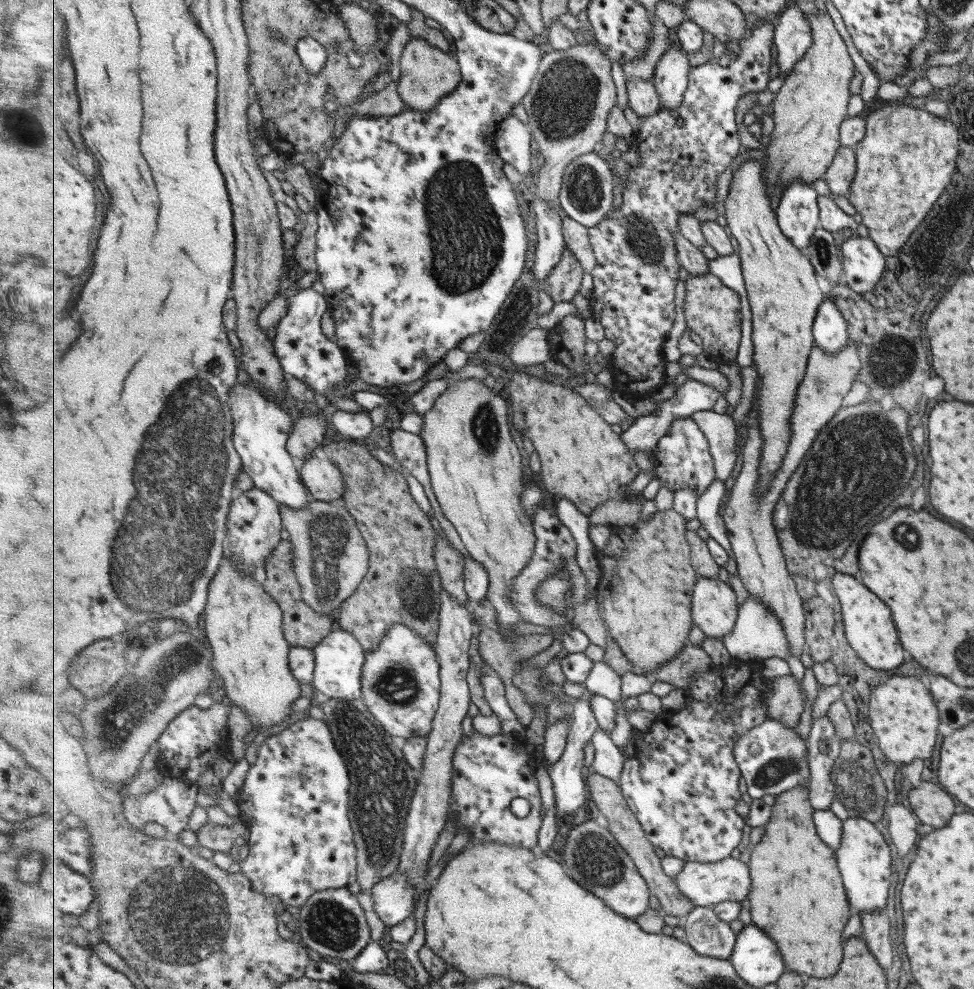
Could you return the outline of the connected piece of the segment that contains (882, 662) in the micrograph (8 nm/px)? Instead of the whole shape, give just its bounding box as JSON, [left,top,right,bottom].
[829,572,903,670]

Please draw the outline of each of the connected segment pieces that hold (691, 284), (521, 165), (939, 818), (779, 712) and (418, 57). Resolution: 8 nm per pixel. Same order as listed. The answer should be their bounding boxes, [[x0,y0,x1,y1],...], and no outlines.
[[683,272,743,364],[495,115,535,176],[907,782,955,828],[767,671,805,727],[398,37,462,111]]

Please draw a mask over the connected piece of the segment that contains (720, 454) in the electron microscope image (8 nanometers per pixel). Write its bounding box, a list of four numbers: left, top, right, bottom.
[691,410,737,481]

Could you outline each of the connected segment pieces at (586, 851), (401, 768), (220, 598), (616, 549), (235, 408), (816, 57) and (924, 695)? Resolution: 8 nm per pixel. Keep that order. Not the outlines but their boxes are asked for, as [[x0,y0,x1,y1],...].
[[563,819,653,920],[320,698,423,891],[204,557,301,733],[598,508,699,674],[230,383,311,510],[763,11,856,194],[869,676,937,764]]

